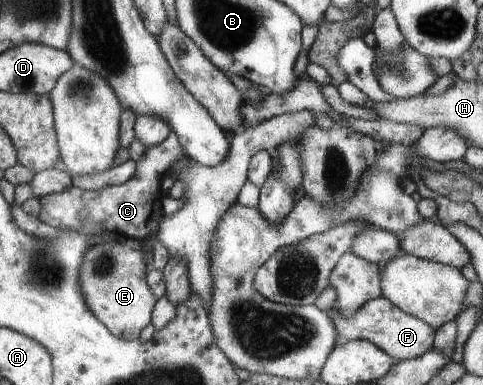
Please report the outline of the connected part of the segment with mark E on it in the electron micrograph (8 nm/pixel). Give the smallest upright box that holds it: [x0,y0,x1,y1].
[80,238,157,339]

